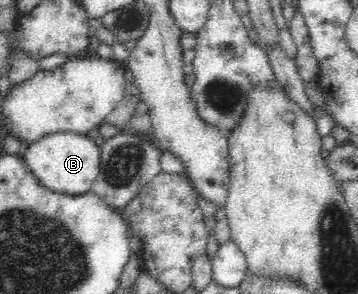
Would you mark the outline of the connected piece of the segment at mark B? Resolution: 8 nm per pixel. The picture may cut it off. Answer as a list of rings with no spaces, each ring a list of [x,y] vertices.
[[[58,132],[34,141],[20,155],[30,172],[44,187],[61,194],[80,195],[90,192],[99,176],[100,148],[87,135],[74,132]]]

